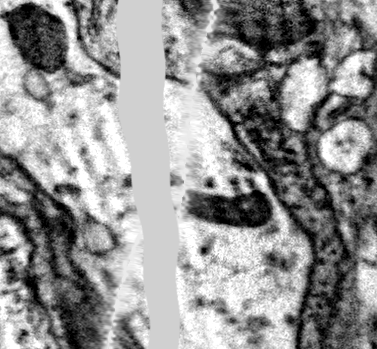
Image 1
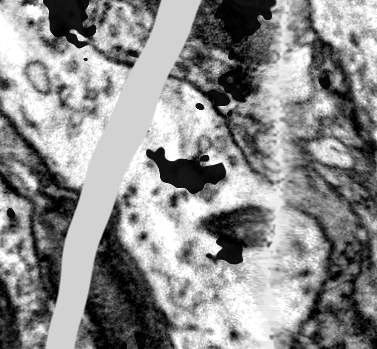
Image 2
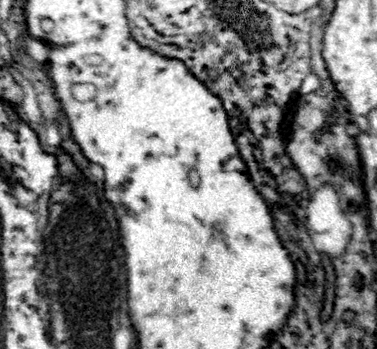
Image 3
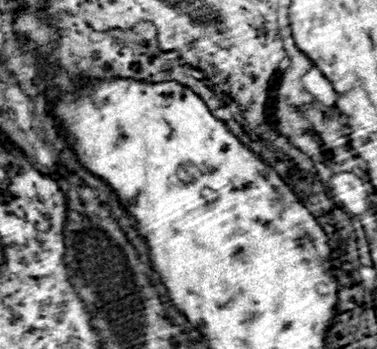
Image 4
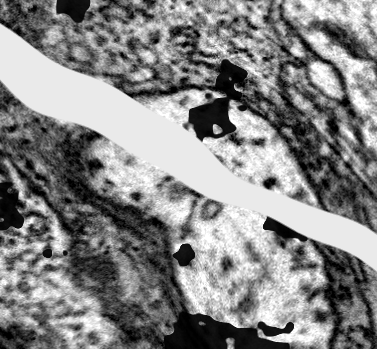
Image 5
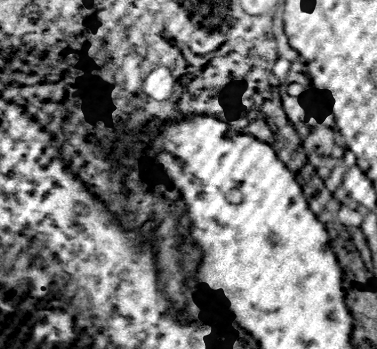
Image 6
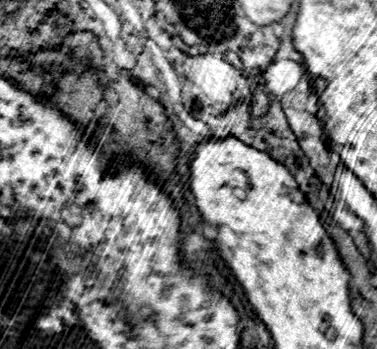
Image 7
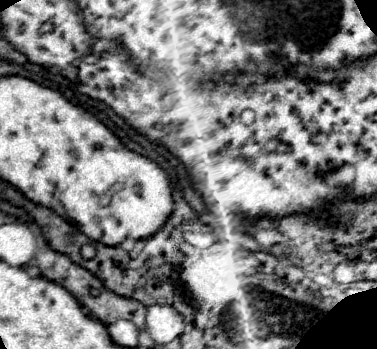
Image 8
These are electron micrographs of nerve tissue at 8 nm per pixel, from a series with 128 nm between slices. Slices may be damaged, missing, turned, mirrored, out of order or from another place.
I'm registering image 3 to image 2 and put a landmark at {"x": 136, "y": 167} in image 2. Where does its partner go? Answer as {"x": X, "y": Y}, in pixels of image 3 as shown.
{"x": 120, "y": 146}

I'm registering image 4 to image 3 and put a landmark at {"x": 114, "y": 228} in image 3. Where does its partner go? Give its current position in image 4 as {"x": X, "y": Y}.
{"x": 127, "y": 247}

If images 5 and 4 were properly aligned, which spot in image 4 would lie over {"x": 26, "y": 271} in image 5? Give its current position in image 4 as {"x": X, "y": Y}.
{"x": 37, "y": 253}

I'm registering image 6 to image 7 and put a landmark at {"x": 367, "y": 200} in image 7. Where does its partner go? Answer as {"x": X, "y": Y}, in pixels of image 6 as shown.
{"x": 370, "y": 198}

